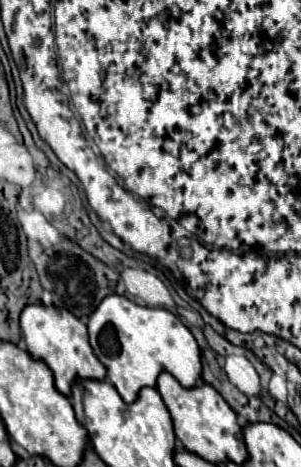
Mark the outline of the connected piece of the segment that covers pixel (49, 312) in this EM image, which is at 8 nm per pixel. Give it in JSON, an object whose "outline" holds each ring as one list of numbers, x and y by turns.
{"outline":[[44,303,26,305,20,315,20,329,26,341,28,353,34,359,42,359,52,369,56,389,62,395,70,395,70,385,76,377,82,377,82,379,104,379,106,377,106,367,102,367,102,363,98,361,98,357,94,355,88,343,86,325,70,311,54,307,54,305,48,307]]}

